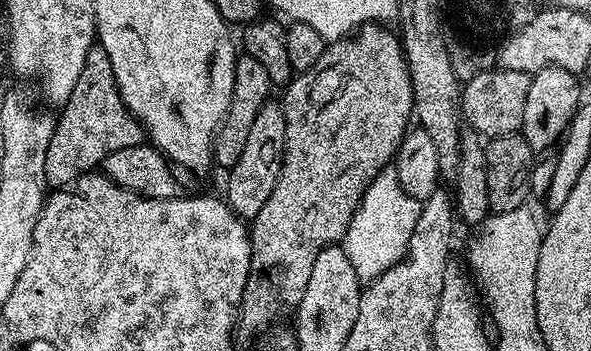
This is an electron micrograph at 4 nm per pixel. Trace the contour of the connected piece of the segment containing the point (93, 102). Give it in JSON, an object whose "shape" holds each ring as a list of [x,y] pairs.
{"shape":[[[99,45],[93,46],[83,61],[83,70],[71,97],[60,108],[53,124],[51,145],[47,145],[45,182],[50,188],[65,189],[82,175],[92,172],[115,149],[127,149],[143,142],[143,128],[127,109],[111,69],[111,57]]]}

